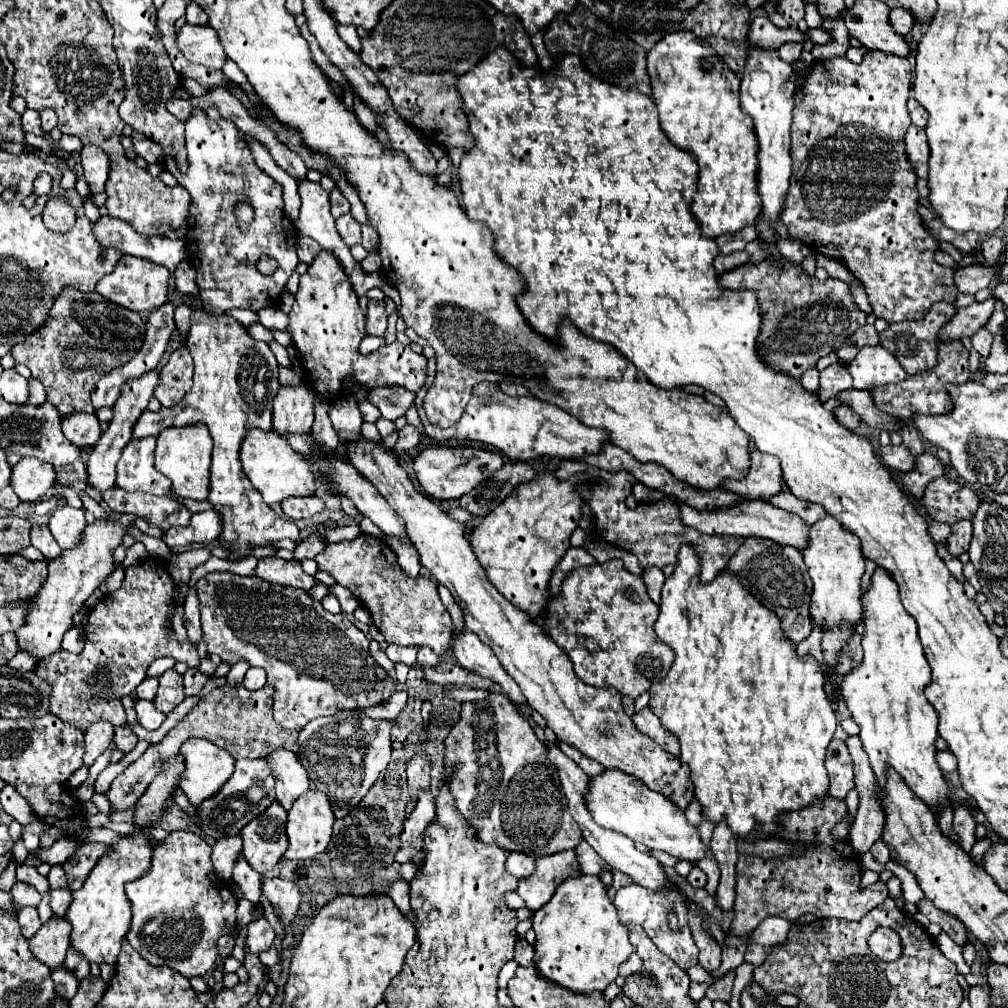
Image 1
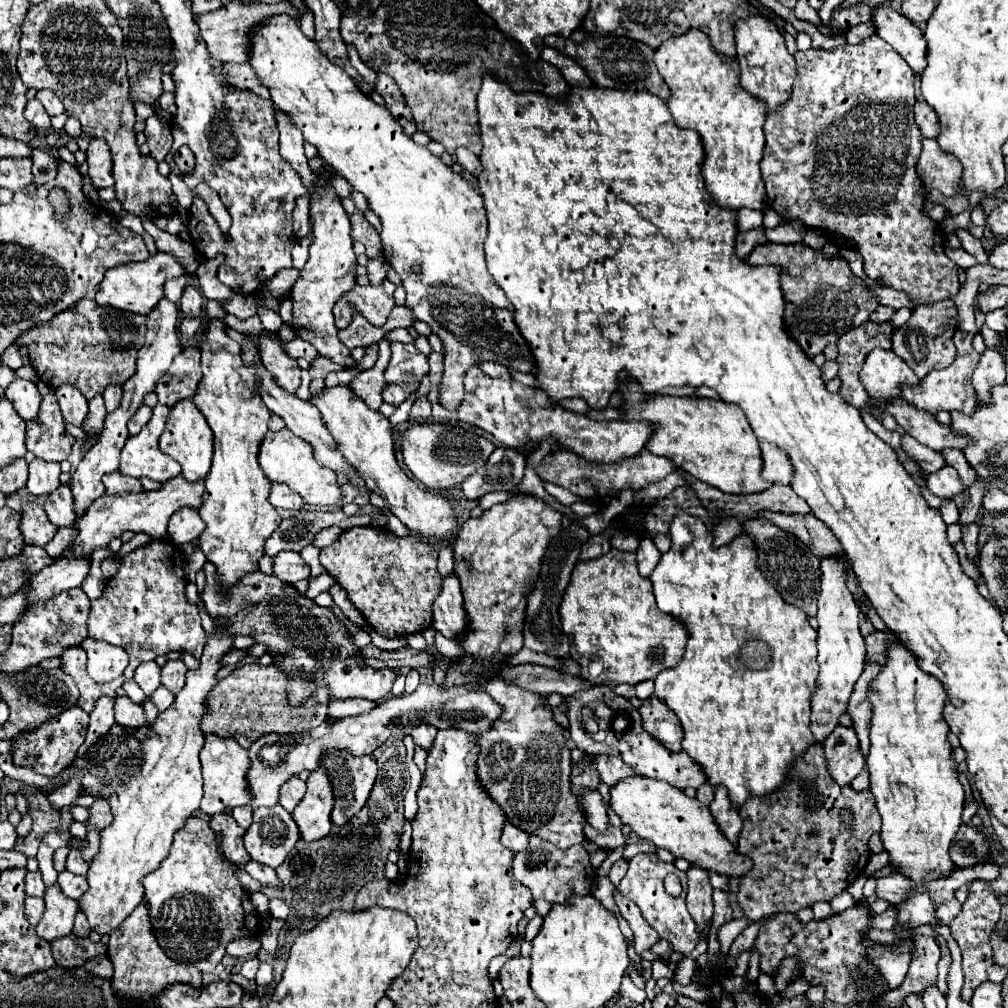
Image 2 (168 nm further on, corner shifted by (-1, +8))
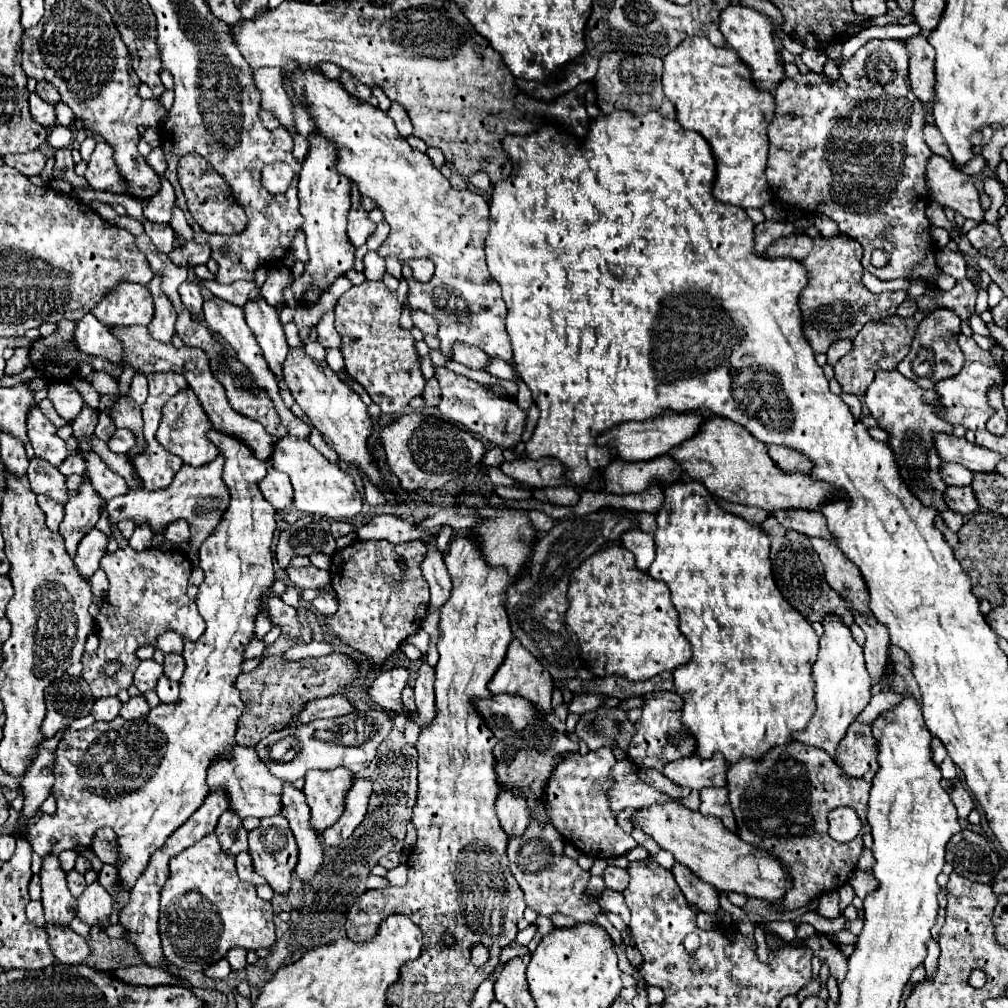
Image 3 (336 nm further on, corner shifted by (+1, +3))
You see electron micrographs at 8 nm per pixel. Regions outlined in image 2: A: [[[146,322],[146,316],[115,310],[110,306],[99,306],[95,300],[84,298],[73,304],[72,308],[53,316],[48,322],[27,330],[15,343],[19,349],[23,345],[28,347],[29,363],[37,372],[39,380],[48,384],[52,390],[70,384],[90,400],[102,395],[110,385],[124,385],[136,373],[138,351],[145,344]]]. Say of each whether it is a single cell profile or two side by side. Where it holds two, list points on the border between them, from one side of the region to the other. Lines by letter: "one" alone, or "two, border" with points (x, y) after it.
A: one

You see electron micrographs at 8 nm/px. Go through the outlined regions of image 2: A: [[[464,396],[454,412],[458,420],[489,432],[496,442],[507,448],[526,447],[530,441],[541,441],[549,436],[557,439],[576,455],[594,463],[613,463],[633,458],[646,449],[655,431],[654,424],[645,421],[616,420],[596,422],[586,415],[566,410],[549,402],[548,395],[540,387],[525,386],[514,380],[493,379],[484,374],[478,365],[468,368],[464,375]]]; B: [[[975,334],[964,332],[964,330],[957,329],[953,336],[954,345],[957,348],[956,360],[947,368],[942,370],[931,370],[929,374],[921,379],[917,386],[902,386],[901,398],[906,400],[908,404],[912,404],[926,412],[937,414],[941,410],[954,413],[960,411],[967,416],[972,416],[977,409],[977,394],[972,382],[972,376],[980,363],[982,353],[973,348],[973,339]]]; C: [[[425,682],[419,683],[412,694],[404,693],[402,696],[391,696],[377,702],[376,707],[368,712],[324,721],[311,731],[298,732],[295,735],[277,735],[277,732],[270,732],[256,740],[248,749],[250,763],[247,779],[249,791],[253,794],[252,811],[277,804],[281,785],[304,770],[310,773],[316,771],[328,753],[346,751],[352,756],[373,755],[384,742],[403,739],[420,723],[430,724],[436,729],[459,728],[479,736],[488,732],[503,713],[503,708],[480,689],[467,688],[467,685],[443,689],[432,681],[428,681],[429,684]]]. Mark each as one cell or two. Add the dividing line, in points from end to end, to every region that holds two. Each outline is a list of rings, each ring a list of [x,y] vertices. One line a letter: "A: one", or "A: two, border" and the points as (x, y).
A: one
B: one
C: one

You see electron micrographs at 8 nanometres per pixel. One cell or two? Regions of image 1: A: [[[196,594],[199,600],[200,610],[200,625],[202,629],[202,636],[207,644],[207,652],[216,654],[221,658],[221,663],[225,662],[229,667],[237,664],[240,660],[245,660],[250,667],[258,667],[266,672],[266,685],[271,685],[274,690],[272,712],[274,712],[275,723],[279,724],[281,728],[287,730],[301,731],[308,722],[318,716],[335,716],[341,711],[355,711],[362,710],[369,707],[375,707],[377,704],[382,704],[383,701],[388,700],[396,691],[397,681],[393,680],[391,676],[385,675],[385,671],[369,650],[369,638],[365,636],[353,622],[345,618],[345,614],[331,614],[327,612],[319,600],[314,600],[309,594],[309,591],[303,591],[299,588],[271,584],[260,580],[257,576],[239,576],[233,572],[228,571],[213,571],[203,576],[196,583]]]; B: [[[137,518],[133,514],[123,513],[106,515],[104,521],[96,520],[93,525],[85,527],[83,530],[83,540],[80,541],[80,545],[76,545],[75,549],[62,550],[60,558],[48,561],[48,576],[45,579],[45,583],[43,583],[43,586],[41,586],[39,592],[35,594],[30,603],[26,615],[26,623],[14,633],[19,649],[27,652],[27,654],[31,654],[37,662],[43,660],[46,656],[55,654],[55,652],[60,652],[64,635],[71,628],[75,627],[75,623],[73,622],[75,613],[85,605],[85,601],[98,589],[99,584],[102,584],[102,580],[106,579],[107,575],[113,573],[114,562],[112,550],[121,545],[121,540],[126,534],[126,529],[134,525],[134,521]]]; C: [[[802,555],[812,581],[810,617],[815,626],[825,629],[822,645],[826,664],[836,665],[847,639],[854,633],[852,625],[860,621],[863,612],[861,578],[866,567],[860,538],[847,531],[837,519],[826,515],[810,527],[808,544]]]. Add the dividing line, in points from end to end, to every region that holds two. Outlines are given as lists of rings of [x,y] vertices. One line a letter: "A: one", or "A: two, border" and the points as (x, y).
A: one
B: one
C: one

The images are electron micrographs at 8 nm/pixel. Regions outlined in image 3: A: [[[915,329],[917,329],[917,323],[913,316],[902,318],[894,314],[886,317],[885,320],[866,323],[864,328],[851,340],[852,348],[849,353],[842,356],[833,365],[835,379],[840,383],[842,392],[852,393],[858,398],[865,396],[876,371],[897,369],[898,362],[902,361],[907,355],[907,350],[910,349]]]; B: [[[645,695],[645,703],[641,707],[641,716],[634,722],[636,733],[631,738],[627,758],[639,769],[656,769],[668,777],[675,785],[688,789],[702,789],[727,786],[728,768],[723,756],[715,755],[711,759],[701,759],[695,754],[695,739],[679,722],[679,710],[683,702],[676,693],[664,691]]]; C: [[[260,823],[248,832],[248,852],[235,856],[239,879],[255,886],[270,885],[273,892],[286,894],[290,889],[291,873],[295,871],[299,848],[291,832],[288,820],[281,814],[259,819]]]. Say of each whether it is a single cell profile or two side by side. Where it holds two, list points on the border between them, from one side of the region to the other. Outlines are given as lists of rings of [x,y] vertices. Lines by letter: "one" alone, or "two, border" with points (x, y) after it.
A: one
B: two, border (694, 754), (666, 762), (662, 766), (661, 772)
C: two, border (247, 852), (253, 868), (267, 883)

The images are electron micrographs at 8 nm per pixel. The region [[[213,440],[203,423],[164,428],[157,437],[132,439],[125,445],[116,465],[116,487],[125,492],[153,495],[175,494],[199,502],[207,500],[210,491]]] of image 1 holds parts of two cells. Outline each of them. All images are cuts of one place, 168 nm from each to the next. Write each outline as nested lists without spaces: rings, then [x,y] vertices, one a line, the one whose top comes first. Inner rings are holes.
[[[203,423],[192,426],[164,428],[156,437],[154,468],[171,480],[170,495],[191,498],[199,502],[207,500],[210,491],[213,440]]]
[[[156,437],[132,439],[116,465],[116,487],[125,492],[153,495],[170,493],[171,480],[154,468]]]

